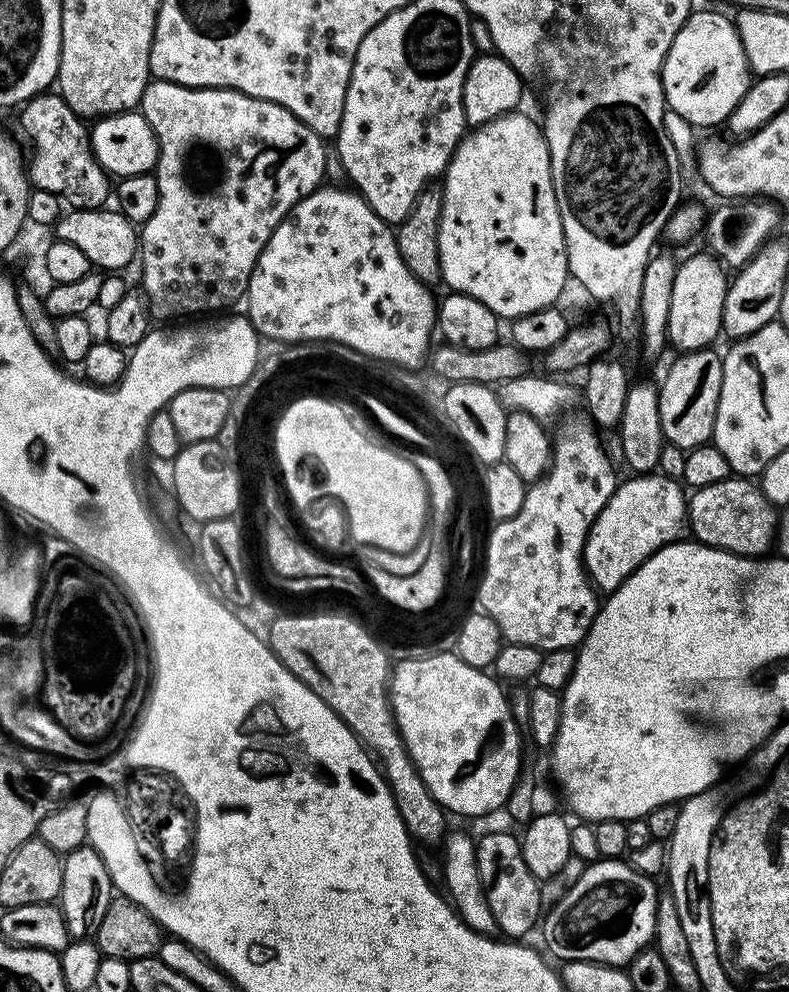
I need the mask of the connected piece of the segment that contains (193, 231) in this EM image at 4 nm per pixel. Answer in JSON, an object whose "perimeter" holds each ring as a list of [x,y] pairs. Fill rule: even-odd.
{"perimeter":[[[153,79],[145,83],[139,93],[139,111],[152,127],[152,133],[160,144],[160,156],[156,160],[154,175],[160,197],[157,209],[148,221],[139,229],[138,264],[144,267],[140,280],[144,283],[146,303],[149,313],[160,320],[168,320],[171,316],[192,316],[195,312],[216,312],[219,308],[228,308],[236,299],[243,297],[248,291],[248,279],[270,238],[270,234],[279,226],[284,217],[291,212],[293,206],[303,196],[309,196],[321,187],[324,176],[324,144],[325,141],[314,130],[306,127],[290,110],[278,106],[269,100],[259,100],[230,88],[187,88],[181,84],[171,84],[169,80]]]}

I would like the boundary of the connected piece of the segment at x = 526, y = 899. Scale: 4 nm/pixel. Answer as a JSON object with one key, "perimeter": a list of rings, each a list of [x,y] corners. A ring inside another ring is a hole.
{"perimeter":[[[488,832],[476,840],[476,861],[480,876],[487,882],[490,910],[494,910],[496,927],[505,937],[524,938],[532,927],[542,920],[539,902],[541,881],[526,866],[526,858],[520,849],[520,840],[508,832]]]}

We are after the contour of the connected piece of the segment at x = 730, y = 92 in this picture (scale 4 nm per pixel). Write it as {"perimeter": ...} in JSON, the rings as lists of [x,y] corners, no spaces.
{"perimeter":[[[693,11],[688,21],[678,30],[674,42],[664,59],[660,71],[660,81],[664,87],[664,103],[676,111],[696,130],[712,128],[731,117],[750,85],[750,69],[742,42],[736,33],[736,25],[720,12]]]}

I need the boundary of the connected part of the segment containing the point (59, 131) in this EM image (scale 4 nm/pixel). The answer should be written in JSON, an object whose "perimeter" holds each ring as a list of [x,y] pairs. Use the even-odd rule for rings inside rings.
{"perimeter":[[[48,90],[43,94],[32,97],[23,105],[20,114],[20,132],[32,143],[32,160],[27,161],[26,171],[33,189],[49,191],[57,200],[65,204],[69,209],[103,209],[109,202],[110,188],[108,192],[109,173],[98,162],[98,158],[92,153],[92,142],[89,129],[85,121],[78,115],[73,105],[64,101],[63,95]]]}

